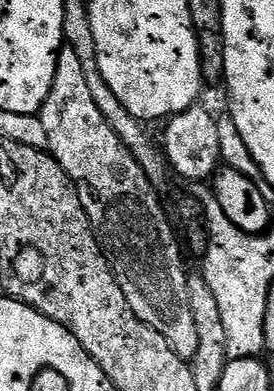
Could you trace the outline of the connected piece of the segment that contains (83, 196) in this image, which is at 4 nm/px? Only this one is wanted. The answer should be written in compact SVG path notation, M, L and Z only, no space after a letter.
M63 44L56 59L56 79L52 79L52 91L48 91L48 99L42 105L40 114L44 123L44 131L48 131L48 150L51 157L60 163L60 167L70 176L70 181L80 195L80 203L94 228L94 236L106 254L110 269L120 283L120 291L124 291L124 299L128 299L128 307L148 327L160 331L164 339L168 339L170 349L180 355L187 363L193 362L196 355L196 323L192 320L192 307L188 303L188 268L182 262L183 246L179 234L172 224L172 217L166 214L162 201L158 198L159 190L144 175L140 163L124 147L120 135L112 131L108 119L96 107L92 99L92 91L88 88L88 79L84 75L84 67L76 51Z

